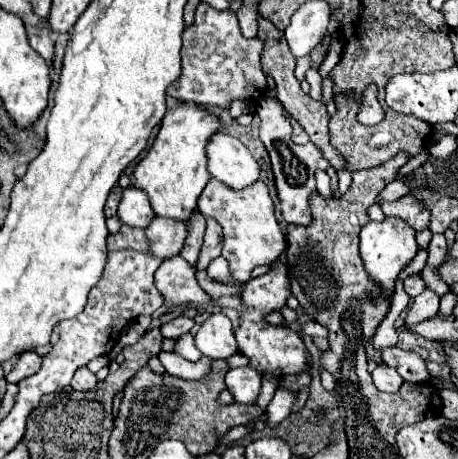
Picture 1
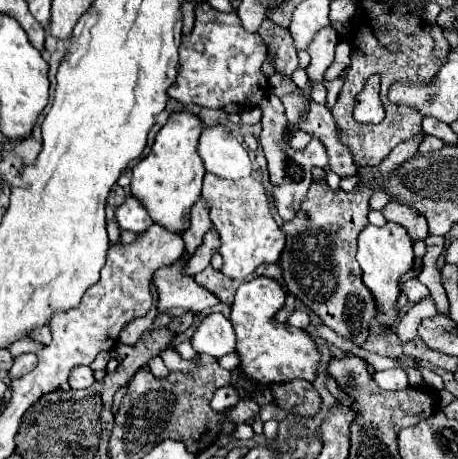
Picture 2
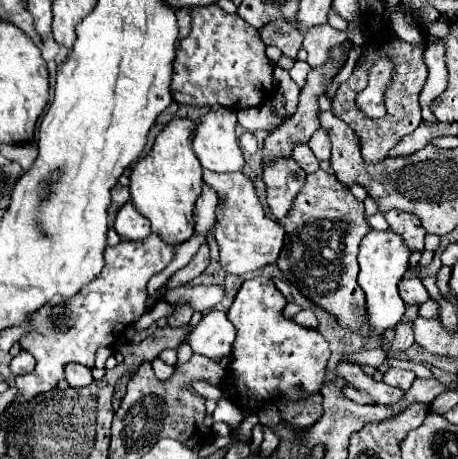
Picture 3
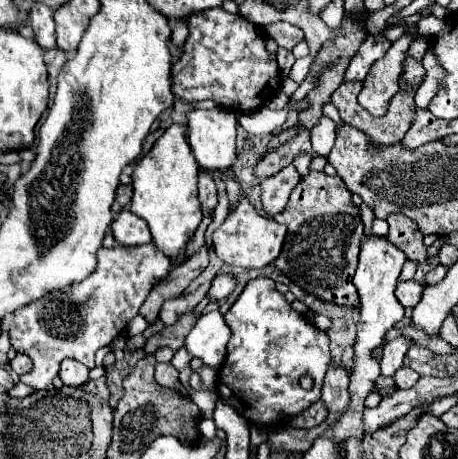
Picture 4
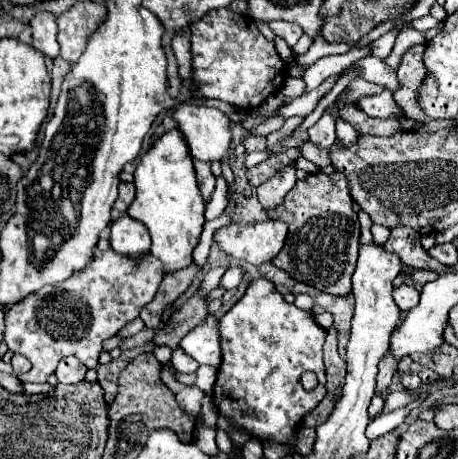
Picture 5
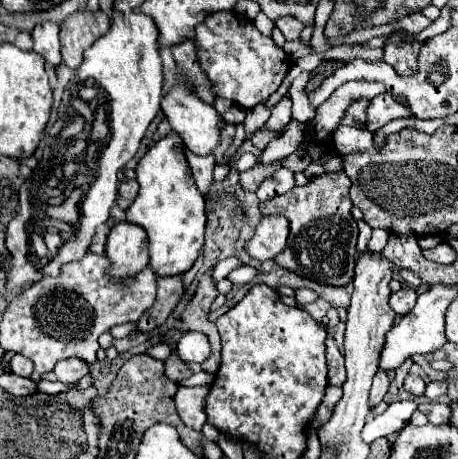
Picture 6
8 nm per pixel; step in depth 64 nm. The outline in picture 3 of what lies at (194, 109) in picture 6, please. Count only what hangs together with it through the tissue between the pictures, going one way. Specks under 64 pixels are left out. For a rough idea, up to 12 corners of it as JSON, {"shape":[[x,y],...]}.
{"shape":[[210,110],[194,136],[202,168],[244,170],[237,112]]}

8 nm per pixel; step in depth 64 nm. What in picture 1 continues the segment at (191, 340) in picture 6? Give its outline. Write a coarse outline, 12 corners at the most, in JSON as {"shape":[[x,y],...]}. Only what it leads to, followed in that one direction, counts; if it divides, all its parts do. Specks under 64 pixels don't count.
{"shape":[[212,314],[194,336],[210,358],[238,354],[234,326],[226,314]]}

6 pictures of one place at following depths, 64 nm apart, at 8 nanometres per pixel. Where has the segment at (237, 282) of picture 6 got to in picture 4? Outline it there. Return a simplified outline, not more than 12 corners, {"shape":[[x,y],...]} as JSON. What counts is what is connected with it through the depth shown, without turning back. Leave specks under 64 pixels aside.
{"shape":[[222,274],[212,282],[206,298],[220,302],[234,290],[234,278]]}

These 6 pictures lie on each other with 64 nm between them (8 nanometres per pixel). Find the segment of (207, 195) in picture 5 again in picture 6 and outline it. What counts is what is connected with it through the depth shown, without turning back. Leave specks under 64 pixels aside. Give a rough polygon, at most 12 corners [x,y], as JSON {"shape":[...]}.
{"shape":[[186,152],[198,190],[210,192],[214,156],[196,156]]}

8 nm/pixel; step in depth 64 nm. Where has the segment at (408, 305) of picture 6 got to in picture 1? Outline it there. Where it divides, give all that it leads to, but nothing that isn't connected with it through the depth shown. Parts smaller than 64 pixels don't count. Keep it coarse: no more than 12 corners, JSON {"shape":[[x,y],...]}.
{"shape":[[410,274],[404,280],[404,290],[412,298],[418,296],[426,284],[420,274]]}

